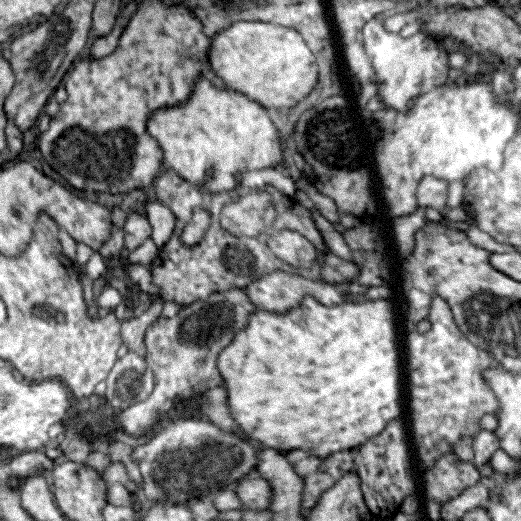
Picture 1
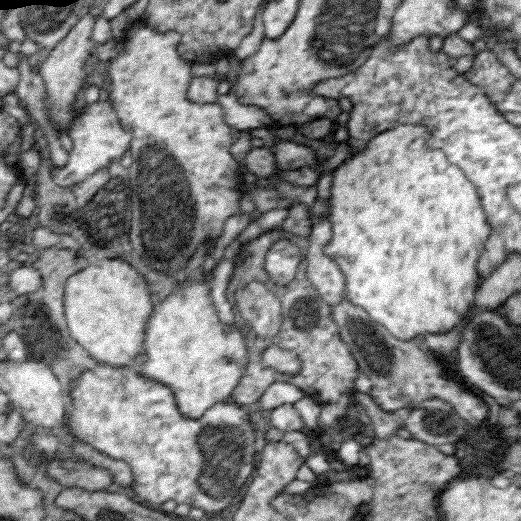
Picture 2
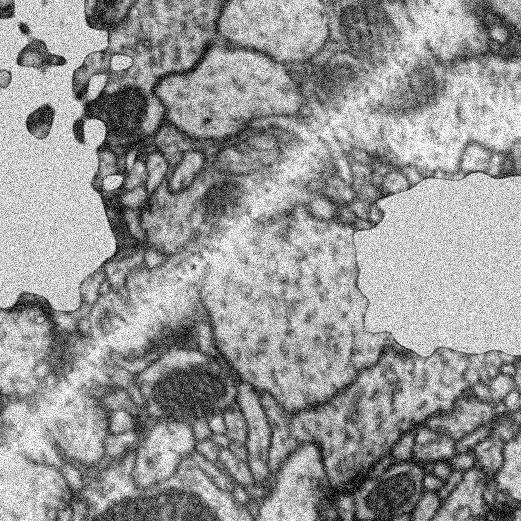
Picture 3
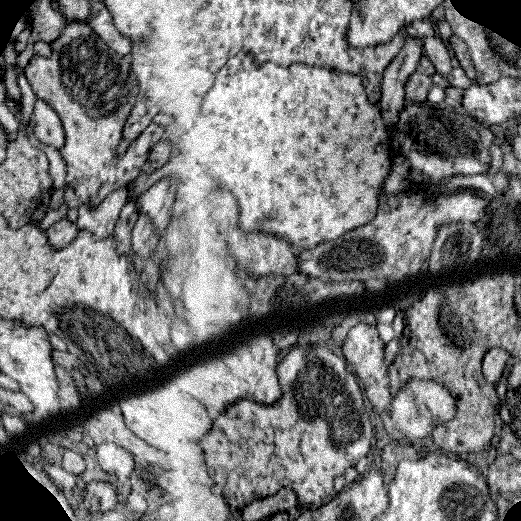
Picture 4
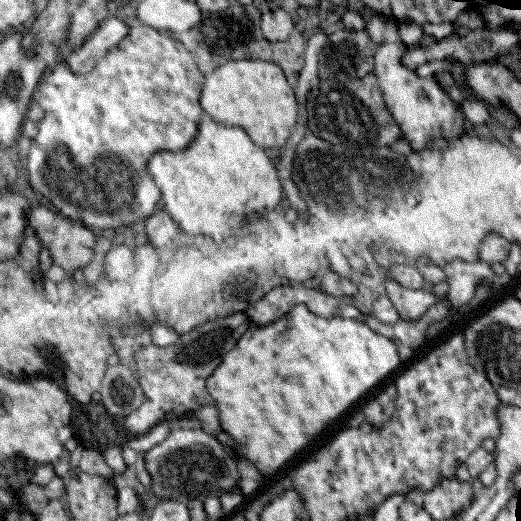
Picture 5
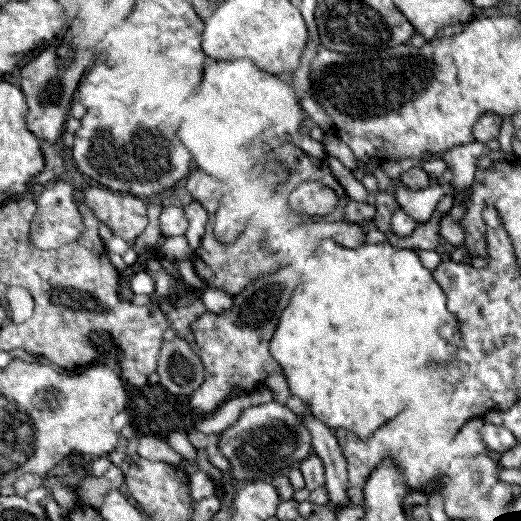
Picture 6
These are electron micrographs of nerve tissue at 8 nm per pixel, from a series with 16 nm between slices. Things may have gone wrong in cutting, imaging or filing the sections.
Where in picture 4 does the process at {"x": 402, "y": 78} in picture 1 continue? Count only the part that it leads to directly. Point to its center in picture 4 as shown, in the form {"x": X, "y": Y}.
{"x": 22, "y": 353}

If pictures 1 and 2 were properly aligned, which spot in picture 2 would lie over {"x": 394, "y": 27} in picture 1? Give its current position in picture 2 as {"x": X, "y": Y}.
{"x": 64, "y": 158}

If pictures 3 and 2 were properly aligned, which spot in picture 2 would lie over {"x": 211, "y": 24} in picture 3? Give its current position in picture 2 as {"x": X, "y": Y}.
{"x": 120, "y": 372}

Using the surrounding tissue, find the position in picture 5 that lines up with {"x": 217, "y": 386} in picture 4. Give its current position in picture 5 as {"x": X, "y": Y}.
{"x": 210, "y": 150}

